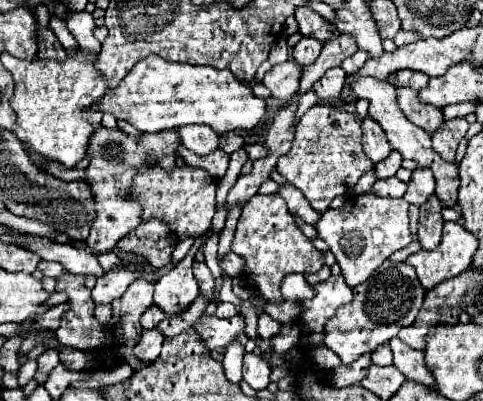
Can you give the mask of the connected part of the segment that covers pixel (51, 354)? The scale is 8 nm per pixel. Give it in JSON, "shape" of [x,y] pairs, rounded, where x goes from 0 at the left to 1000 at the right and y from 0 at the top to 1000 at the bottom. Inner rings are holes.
{"shape":[[[99,868],[83,883],[83,893],[75,903],[79,903],[79,923],[70,933],[70,948],[75,948],[75,958],[91,958],[99,933],[124,908],[124,893],[120,893],[120,878],[112,868]]]}

